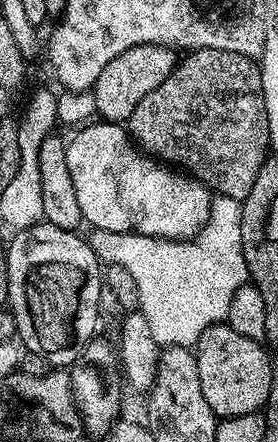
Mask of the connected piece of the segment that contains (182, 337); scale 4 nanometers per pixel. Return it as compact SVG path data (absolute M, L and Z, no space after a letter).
M217 195L209 205L209 220L193 238L184 241L156 239L134 232L94 230L89 244L102 264L123 265L139 288L139 309L151 325L155 341L165 347L192 348L212 323L228 320L231 297L249 283L241 244L241 205Z

